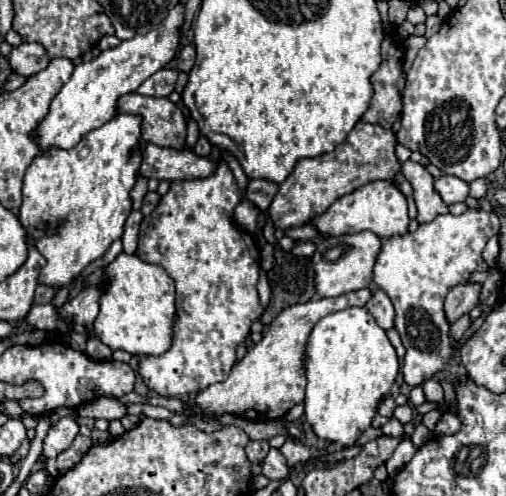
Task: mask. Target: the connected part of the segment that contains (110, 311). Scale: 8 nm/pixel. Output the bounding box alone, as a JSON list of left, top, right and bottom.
[94,253,176,357]

